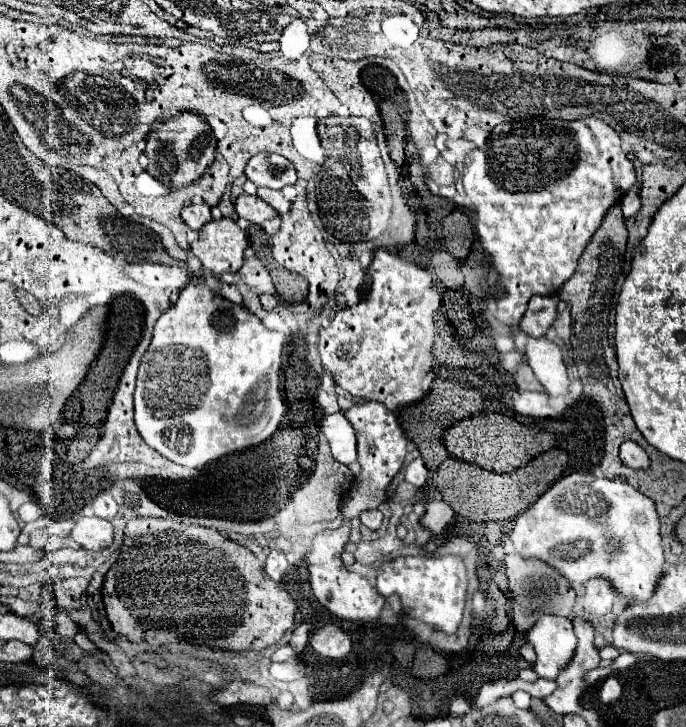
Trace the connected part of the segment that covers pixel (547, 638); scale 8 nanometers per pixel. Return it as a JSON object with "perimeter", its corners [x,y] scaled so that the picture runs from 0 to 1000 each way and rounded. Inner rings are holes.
{"perimeter":[[[790,846],[770,868],[770,882],[784,901],[778,923],[793,934],[810,934],[810,928],[831,912],[840,893],[834,854],[816,846]]]}

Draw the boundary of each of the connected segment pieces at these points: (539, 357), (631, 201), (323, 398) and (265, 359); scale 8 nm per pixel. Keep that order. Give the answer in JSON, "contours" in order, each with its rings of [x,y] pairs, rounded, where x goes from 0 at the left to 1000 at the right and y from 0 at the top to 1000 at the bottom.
{"contours":[[[[770,464],[767,488],[770,502],[776,505],[781,521],[790,527],[802,546],[828,543],[831,521],[825,513],[819,483],[808,469],[799,469],[796,464]]],[[[927,260],[927,263],[915,263],[915,265],[910,268],[910,274],[907,274],[904,282],[907,282],[907,290],[910,290],[910,301],[930,296],[930,293],[933,293],[933,285],[936,285],[930,260]]],[[[464,538],[464,554],[466,554],[466,560],[472,563],[472,568],[475,568],[475,571],[484,571],[484,568],[496,565],[493,552],[490,552],[490,543],[487,543],[487,541]]],[[[277,389],[274,395],[268,395],[268,400],[262,400],[262,409],[259,414],[230,439],[227,444],[227,453],[224,453],[224,466],[213,483],[213,488],[207,491],[207,499],[204,499],[204,510],[201,510],[201,530],[198,530],[198,543],[195,543],[195,560],[198,560],[198,571],[195,571],[195,579],[198,579],[198,587],[201,587],[201,596],[207,598],[207,604],[224,618],[230,620],[233,626],[239,626],[242,631],[259,637],[259,640],[268,640],[274,645],[294,645],[297,640],[309,637],[309,634],[318,634],[329,626],[338,626],[344,620],[353,620],[353,618],[362,618],[362,615],[373,615],[379,609],[385,609],[388,604],[394,604],[405,587],[408,587],[408,579],[411,579],[411,565],[417,563],[414,557],[414,549],[408,543],[408,502],[411,502],[411,480],[414,480],[414,461],[411,458],[402,458],[402,455],[394,455],[382,447],[382,442],[362,431],[356,422],[350,420],[341,420],[335,417],[332,411],[327,409],[318,409],[312,406],[303,392],[292,389],[292,392],[283,392]]]]}

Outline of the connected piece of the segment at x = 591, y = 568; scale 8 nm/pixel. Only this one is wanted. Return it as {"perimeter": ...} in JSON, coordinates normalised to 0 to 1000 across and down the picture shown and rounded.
{"perimeter":[[[863,651],[819,656],[752,714],[743,739],[761,766],[796,772],[837,805],[863,794],[889,796],[918,829],[942,827],[965,794],[968,758],[953,689],[904,659],[889,662]]]}

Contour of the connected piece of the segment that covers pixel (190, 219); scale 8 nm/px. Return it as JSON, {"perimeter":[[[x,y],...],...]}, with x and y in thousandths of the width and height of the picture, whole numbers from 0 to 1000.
{"perimeter":[[[280,279],[277,285],[268,285],[265,287],[265,301],[283,315],[289,318],[292,312],[297,312],[309,296],[306,296],[306,285],[300,279]]]}

